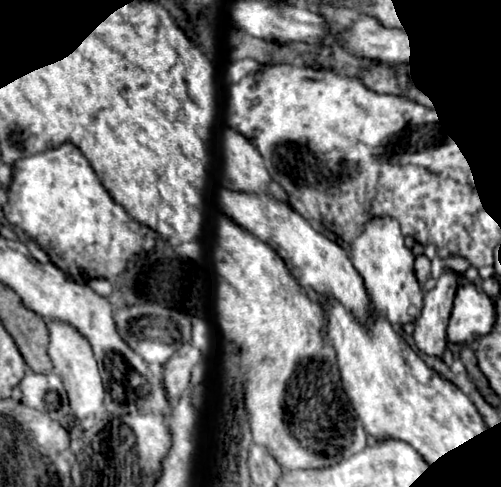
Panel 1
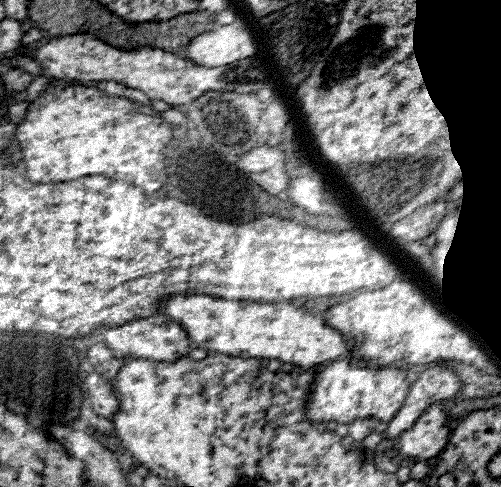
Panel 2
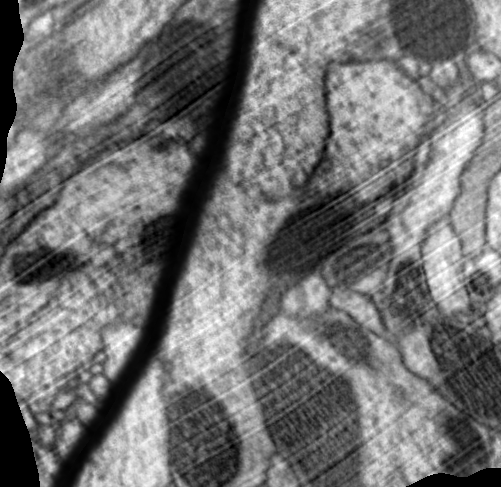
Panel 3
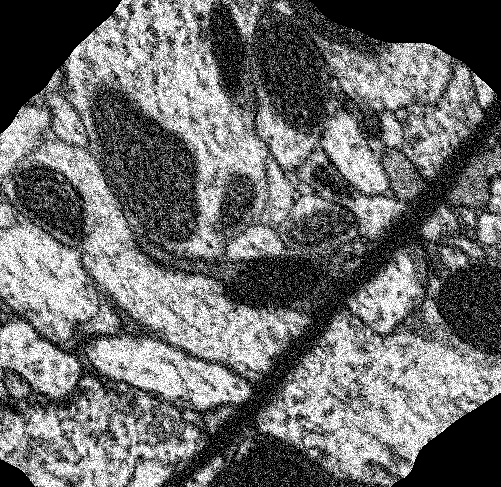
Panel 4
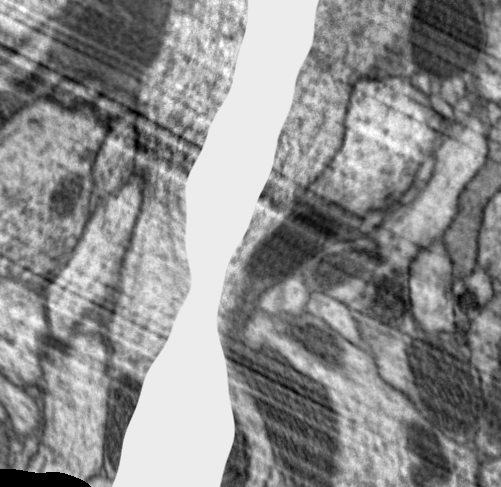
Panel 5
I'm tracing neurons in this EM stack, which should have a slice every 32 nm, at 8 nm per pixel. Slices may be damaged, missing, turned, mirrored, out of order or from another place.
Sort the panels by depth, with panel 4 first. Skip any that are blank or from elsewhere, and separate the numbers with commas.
4, 2, 5, 3, 1

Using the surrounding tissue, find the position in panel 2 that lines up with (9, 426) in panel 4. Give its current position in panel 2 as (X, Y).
(341, 468)

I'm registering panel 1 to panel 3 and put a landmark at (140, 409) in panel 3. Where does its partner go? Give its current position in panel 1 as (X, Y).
(359, 358)

